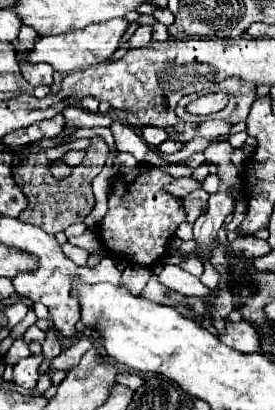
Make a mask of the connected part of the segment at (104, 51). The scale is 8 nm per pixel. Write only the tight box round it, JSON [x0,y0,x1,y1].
[29,18,129,74]

